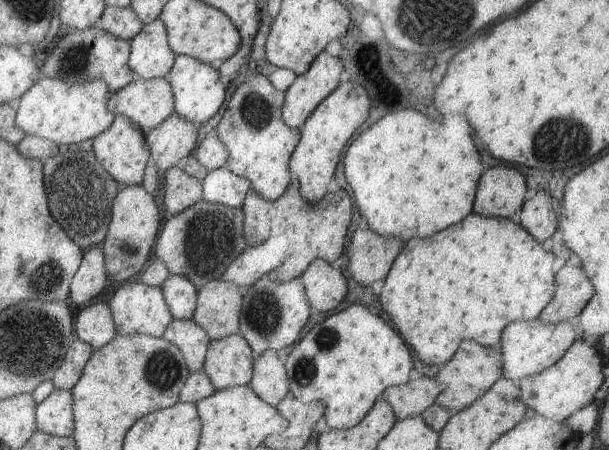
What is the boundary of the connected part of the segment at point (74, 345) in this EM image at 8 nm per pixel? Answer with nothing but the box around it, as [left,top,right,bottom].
[53,339,93,390]

